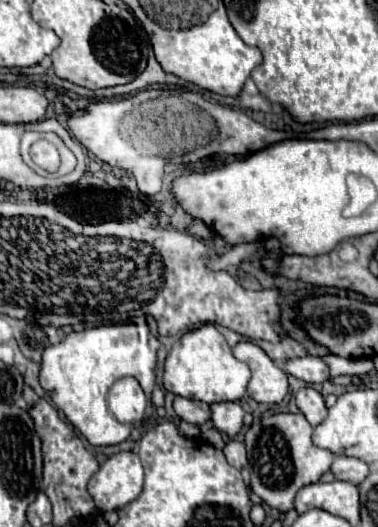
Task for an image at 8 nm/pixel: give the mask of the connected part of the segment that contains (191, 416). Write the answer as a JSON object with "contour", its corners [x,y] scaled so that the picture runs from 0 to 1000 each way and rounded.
{"contour":[[[463,751],[458,774],[463,774],[468,789],[484,793],[489,801],[500,801],[500,805],[537,805],[558,793],[553,770],[542,763],[526,763],[526,759],[500,759],[500,755]]]}

